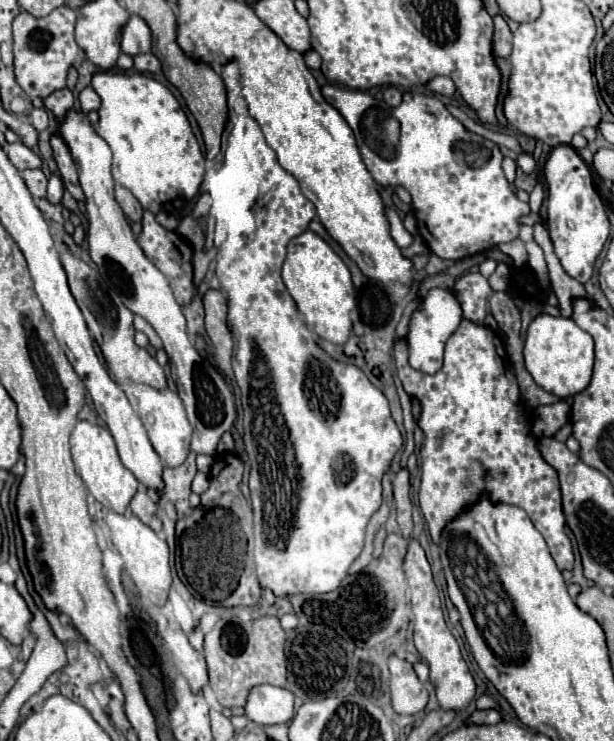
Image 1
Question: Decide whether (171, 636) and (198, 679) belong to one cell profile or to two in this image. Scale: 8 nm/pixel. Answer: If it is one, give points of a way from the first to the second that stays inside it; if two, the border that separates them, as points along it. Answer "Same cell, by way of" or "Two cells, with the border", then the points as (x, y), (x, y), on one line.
Same cell, by way of (185, 660)

